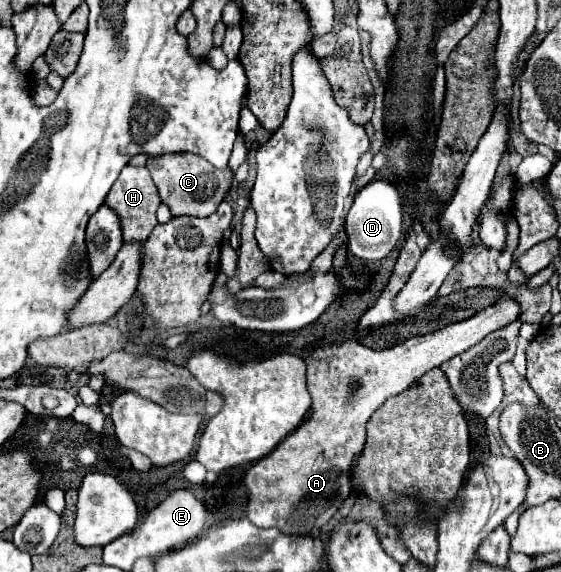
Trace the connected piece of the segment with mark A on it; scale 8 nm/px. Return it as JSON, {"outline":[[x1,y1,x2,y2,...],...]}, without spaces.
{"outline":[[499,299,491,307,475,313,473,317,451,323,439,331,411,337,401,345,395,345,391,349,373,351,363,345,359,345,355,339,349,339,341,345,323,345,315,349,305,361,307,361,307,389,313,399,309,417,293,431,289,433,269,455,259,459,245,475,245,485,249,489,249,507,247,507,247,519,257,527,277,527,285,533,295,535,309,535,313,529,323,527,339,509,341,501,351,493,347,471,353,463,353,457,361,453,365,447,365,423,367,419,389,399,413,385,419,377,423,377,427,371,441,367,441,363,449,361,451,357,471,349,479,341,483,341,489,333,517,321,521,315,521,305,517,299]]}

